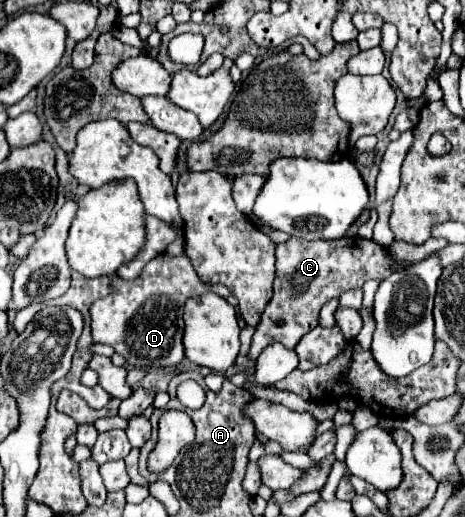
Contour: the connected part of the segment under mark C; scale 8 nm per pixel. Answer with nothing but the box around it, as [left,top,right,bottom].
[249,236,407,358]

